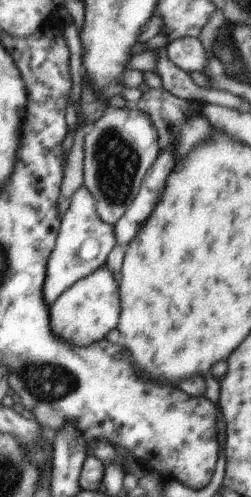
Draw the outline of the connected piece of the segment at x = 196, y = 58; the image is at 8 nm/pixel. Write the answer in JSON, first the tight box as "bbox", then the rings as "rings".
{"bbox":[167,37,206,72],"rings":[[[197,37],[175,39],[167,43],[168,57],[185,72],[204,72],[206,50]]]}

